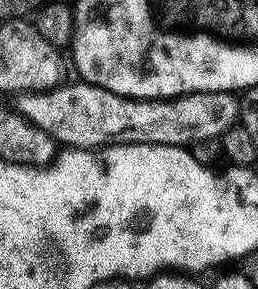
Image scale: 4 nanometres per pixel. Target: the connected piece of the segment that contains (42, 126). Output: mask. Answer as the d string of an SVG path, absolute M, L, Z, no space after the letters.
M76 80L73 86L68 85L61 84L54 90L45 90L38 94L21 94L18 98L20 113L29 118L41 133L68 148L99 148L126 142L188 148L193 145L191 142L204 142L207 138L219 139L231 126L237 125L238 115L242 110L237 95L226 90L179 94L176 98L127 98L83 80Z

